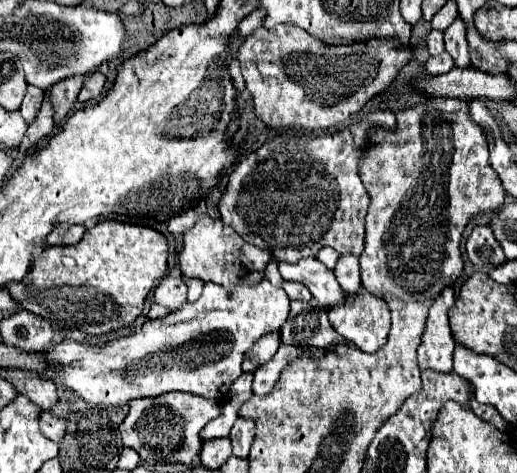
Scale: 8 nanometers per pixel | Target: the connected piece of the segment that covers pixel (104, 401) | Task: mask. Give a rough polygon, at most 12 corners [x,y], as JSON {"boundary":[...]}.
{"boundary":[[270,281],[196,303],[104,347],[62,341],[42,377],[90,405],[184,391],[222,401],[280,331]]}

